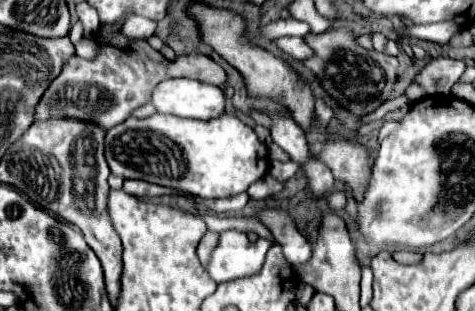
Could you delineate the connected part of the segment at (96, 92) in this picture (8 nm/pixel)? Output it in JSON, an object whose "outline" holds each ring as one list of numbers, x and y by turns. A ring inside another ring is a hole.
{"outline":[[125,17,115,21,115,23,101,23,99,33,97,33,97,57,87,61,81,59,77,55,73,55,67,65,63,67,61,75,57,79,51,81,49,89,43,93,41,101,35,105,35,121,45,121,45,119,79,119,85,123,95,123,101,129,111,129,119,123,123,123,137,107,145,105,151,101,153,89,163,81,163,79,173,79,173,77,187,77,187,79,197,79,203,83,211,83,215,87,221,87,221,83,227,81,227,73,223,71,223,67,219,67,211,57,207,55,179,55,175,61,169,61,161,55,161,51,153,49,145,39,129,39,121,33,121,27,125,23]]}

